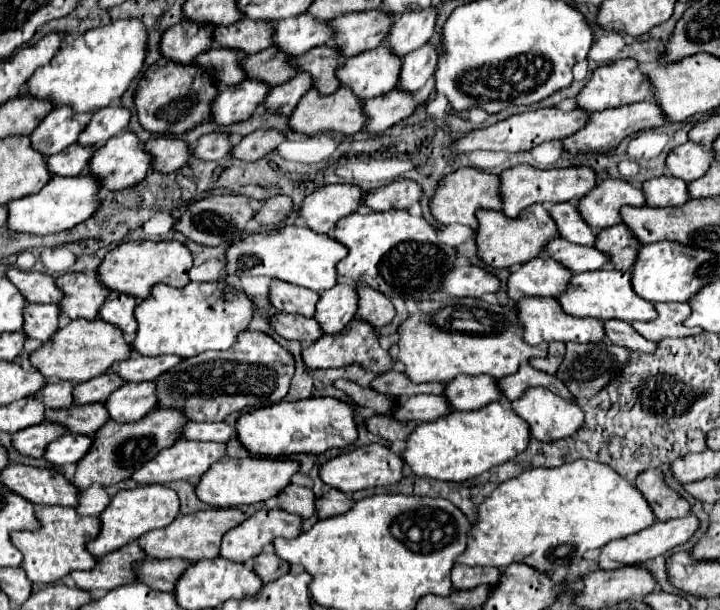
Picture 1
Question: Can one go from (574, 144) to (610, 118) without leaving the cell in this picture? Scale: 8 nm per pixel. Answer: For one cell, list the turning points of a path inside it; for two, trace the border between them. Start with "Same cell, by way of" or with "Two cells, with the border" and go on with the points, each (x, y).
Same cell, by way of (595, 131)

